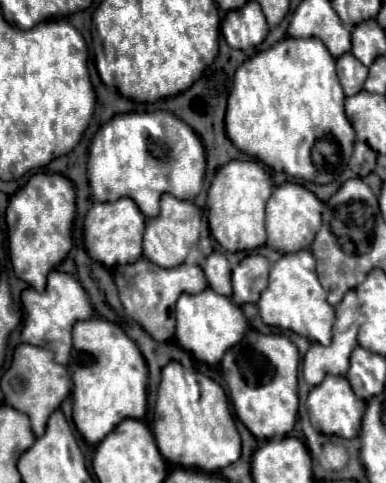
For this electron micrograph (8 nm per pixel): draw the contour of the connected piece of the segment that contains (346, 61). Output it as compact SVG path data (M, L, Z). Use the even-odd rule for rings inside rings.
M346 53L336 59L336 71L348 97L362 91L364 81L368 77L368 67L364 67L352 53Z

